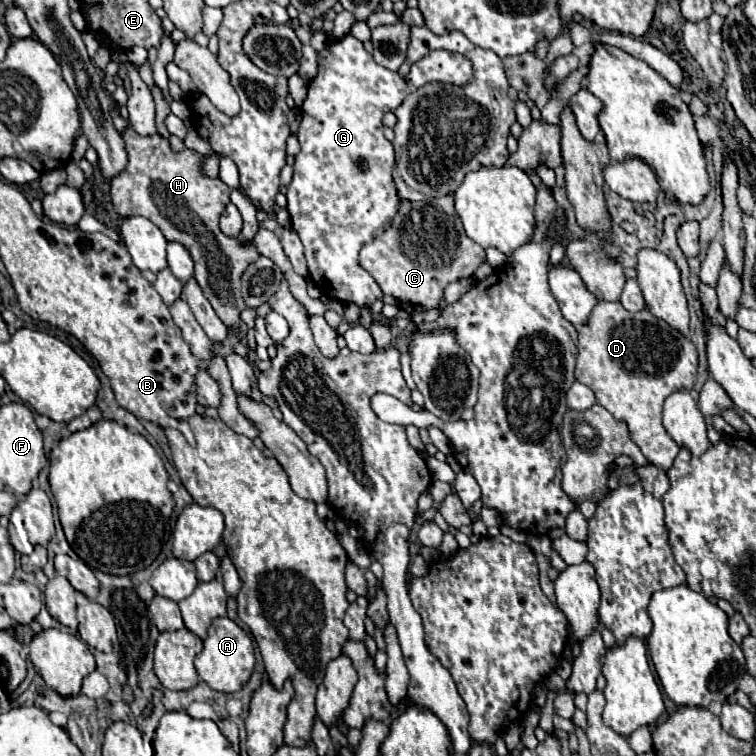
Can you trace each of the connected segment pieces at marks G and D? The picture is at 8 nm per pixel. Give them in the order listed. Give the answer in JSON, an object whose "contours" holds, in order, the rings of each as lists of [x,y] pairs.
{"contours":[[[[346,34],[342,40],[328,42],[326,48],[318,56],[318,74],[308,82],[308,96],[300,108],[302,122],[296,134],[300,142],[300,152],[294,160],[294,176],[288,184],[288,212],[292,218],[292,228],[298,232],[304,244],[304,256],[308,262],[308,272],[314,284],[320,288],[324,296],[330,300],[338,300],[342,304],[356,304],[360,308],[372,306],[378,298],[382,298],[382,290],[378,282],[360,266],[358,254],[360,248],[370,244],[378,234],[382,234],[396,216],[400,208],[400,198],[394,188],[394,146],[382,134],[382,116],[392,112],[402,104],[404,96],[416,90],[418,86],[438,80],[450,84],[466,84],[472,78],[472,66],[462,54],[454,54],[448,50],[436,50],[426,54],[420,62],[416,62],[408,74],[402,78],[398,72],[390,72],[384,66],[376,64],[372,54],[362,48],[362,42],[352,34]]],[[[600,300],[592,312],[590,320],[582,324],[578,330],[578,360],[576,360],[576,380],[592,388],[596,394],[596,402],[612,412],[618,420],[624,420],[628,424],[632,440],[638,444],[642,454],[650,464],[660,466],[662,470],[668,470],[674,464],[674,458],[678,456],[678,446],[674,440],[666,434],[662,426],[662,404],[666,396],[670,396],[676,390],[692,390],[696,382],[696,348],[690,340],[686,340],[678,330],[670,328],[666,322],[652,316],[648,310],[640,310],[636,314],[622,308],[620,302],[604,302]]]]}

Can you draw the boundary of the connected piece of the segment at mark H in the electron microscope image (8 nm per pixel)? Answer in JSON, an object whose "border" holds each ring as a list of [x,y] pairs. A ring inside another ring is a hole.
{"border":[[[132,128],[124,134],[128,166],[122,174],[110,182],[110,198],[114,210],[122,216],[144,216],[152,220],[166,240],[176,240],[184,244],[196,266],[196,280],[204,290],[204,296],[210,300],[216,314],[222,322],[238,336],[240,312],[244,310],[240,294],[240,276],[250,262],[260,254],[252,250],[242,250],[236,238],[228,238],[220,232],[218,220],[230,204],[230,188],[220,178],[206,178],[198,172],[200,156],[192,150],[174,154],[168,140],[154,136],[140,136]]]}

